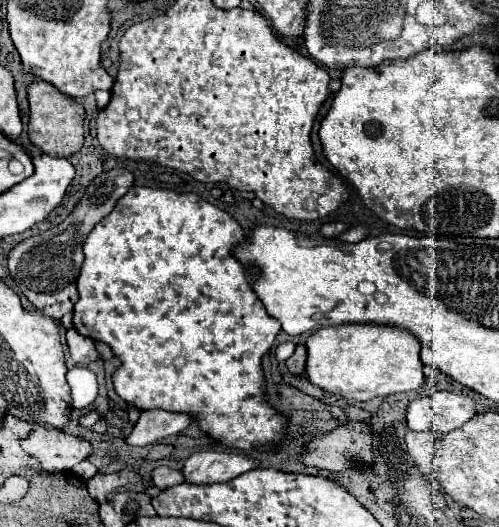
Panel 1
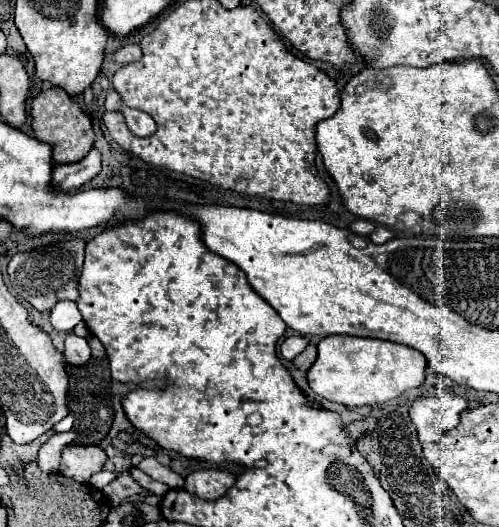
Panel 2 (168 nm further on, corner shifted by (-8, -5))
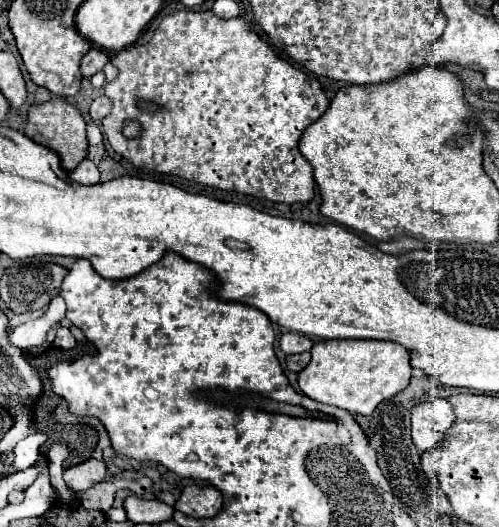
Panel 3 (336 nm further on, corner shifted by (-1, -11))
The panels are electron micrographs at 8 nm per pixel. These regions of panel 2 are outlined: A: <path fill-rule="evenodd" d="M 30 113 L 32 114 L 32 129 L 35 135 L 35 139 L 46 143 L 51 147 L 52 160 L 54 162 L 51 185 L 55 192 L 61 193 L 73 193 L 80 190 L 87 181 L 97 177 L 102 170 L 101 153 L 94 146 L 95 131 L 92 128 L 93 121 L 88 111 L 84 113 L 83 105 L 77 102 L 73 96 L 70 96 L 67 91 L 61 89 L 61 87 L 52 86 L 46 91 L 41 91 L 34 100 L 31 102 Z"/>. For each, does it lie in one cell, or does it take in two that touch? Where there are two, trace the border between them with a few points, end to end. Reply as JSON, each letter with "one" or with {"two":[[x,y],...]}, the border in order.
{"A":{"two":[[93,148],[76,162],[59,162],[54,164]]}}

